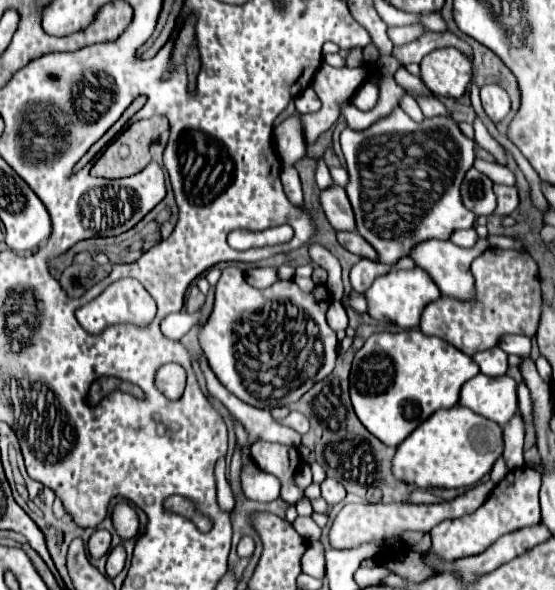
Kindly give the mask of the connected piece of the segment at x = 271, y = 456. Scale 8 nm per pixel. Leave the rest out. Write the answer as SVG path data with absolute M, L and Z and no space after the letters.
M258 441L250 447L250 455L252 455L252 461L262 471L272 473L282 481L282 499L296 501L298 497L304 495L304 491L298 489L294 483L294 471L300 465L300 455L294 447L292 447L292 459L290 459L290 447L280 443Z

